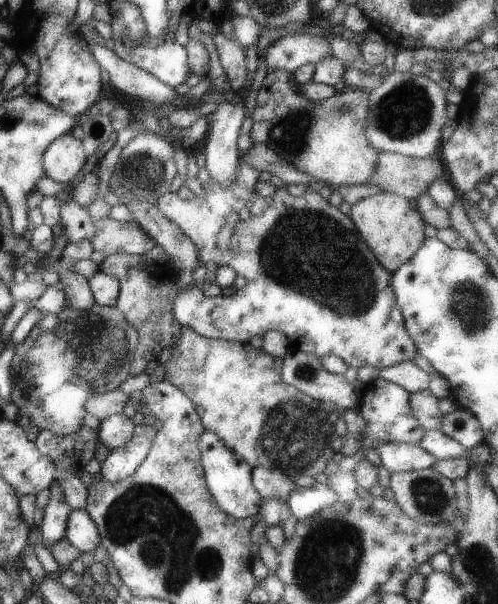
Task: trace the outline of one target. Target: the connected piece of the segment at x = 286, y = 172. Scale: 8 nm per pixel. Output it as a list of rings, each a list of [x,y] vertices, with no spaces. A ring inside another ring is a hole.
[[[265,144],[256,145],[250,153],[246,151],[244,155],[240,155],[240,159],[244,159],[244,163],[248,165],[254,165],[260,172],[268,171],[272,176],[280,177],[285,185],[308,185],[311,182],[318,182],[316,177],[310,177],[308,173],[286,163],[279,153]]]

